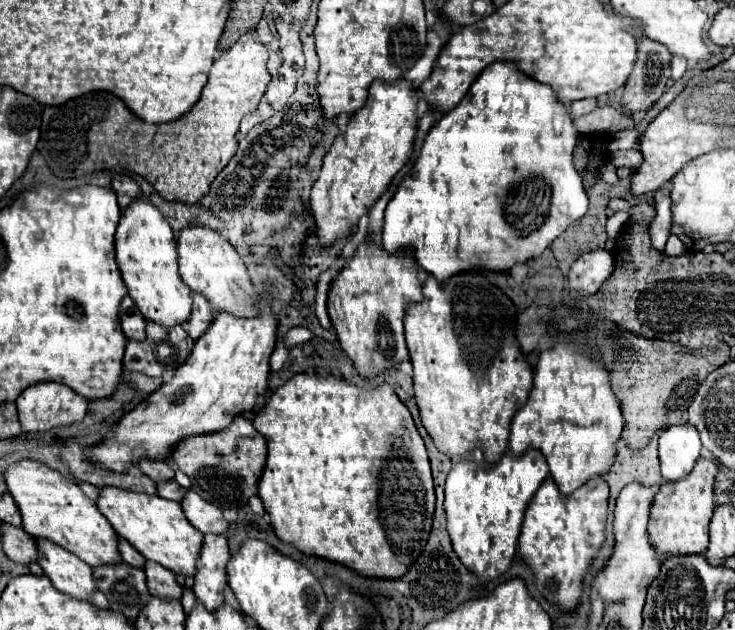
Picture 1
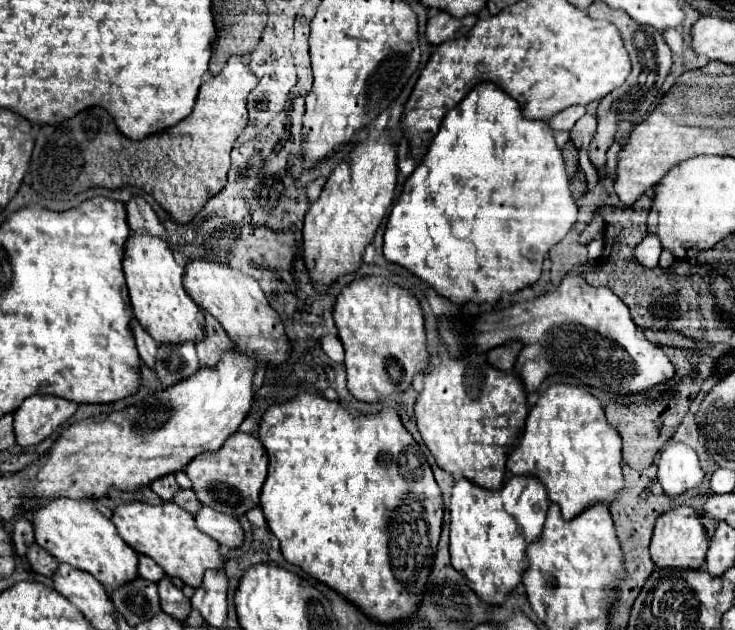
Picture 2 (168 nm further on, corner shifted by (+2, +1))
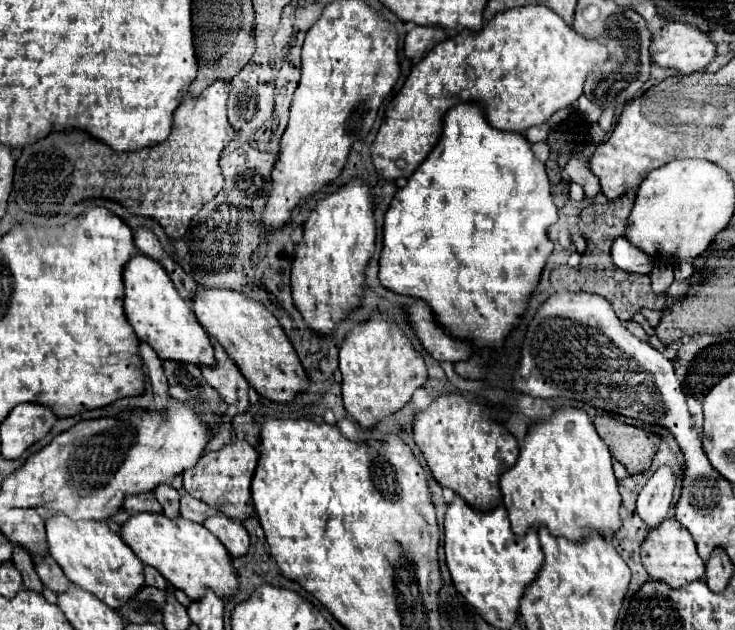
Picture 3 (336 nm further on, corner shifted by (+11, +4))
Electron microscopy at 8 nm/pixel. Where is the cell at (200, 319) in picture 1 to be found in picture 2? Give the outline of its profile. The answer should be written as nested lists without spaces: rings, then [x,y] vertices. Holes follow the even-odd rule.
[[[205,311],[205,321],[207,321],[205,337],[195,343],[197,355],[199,355],[199,361],[203,367],[217,367],[223,351],[233,349],[233,341],[227,337],[221,323],[217,319],[213,319],[213,315],[209,315],[207,311]]]

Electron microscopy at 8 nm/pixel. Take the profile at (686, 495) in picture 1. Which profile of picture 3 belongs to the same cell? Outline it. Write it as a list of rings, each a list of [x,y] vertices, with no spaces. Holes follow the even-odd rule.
[[[670,516],[662,520],[658,528],[652,528],[642,544],[642,564],[650,578],[654,580],[664,580],[672,588],[682,588],[684,584],[692,580],[700,580],[704,576],[704,560],[696,552],[696,544],[688,530],[680,526],[680,522]]]

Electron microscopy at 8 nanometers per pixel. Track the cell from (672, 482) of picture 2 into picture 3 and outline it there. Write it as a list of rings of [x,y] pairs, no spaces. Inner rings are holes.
[[[660,466],[642,488],[636,512],[650,528],[658,526],[670,514],[676,482],[678,476],[674,474],[674,470],[670,466]]]

